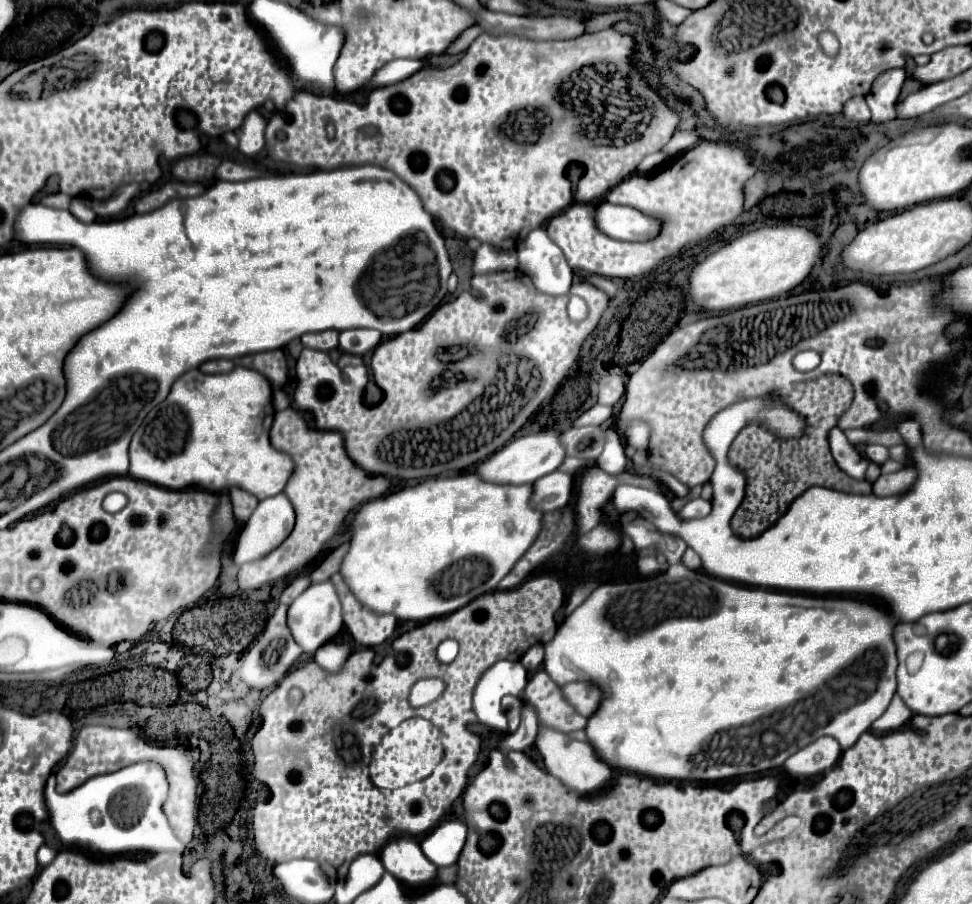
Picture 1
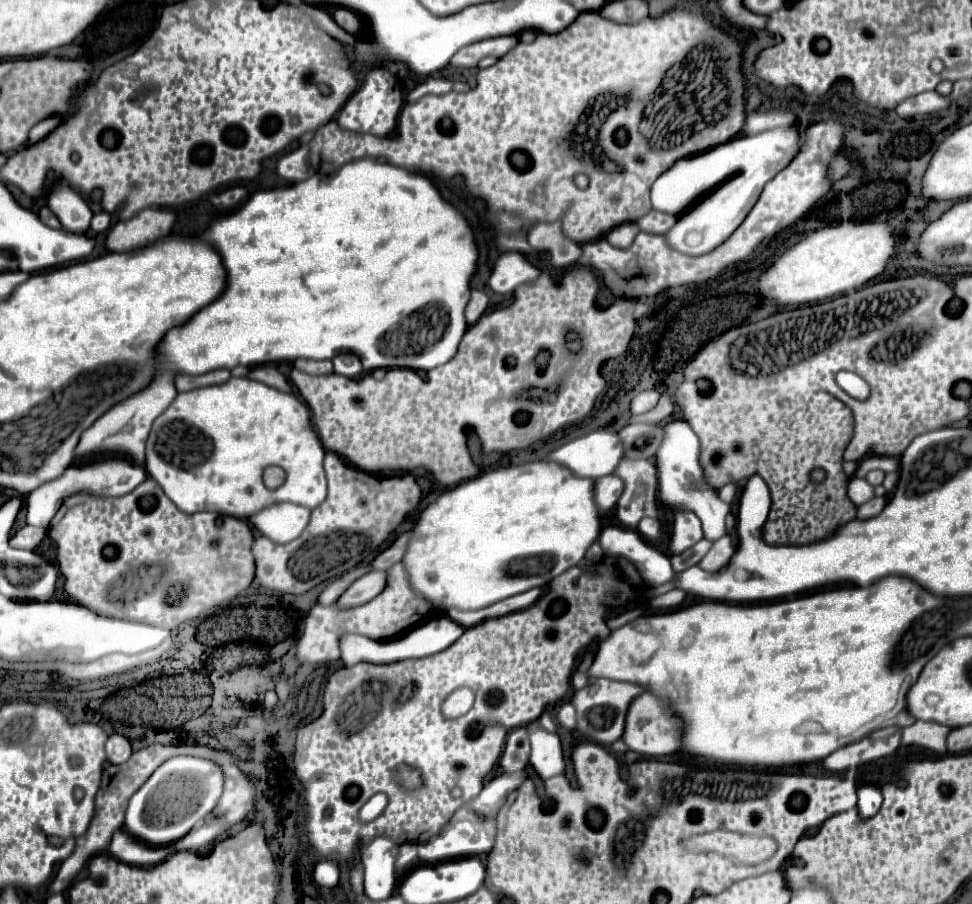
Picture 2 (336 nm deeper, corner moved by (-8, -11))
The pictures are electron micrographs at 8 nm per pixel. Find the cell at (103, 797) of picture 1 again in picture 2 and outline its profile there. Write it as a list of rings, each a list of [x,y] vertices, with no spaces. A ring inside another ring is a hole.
[[[172,757],[160,765],[150,779],[130,797],[124,831],[152,847],[164,847],[182,839],[222,795],[222,771],[216,763],[200,757]]]

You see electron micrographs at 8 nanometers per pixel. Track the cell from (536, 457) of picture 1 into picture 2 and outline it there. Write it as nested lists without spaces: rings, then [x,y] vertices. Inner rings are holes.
[[[602,429],[554,449],[544,459],[568,467],[574,475],[598,479],[616,469],[622,459],[622,443],[614,431]]]

